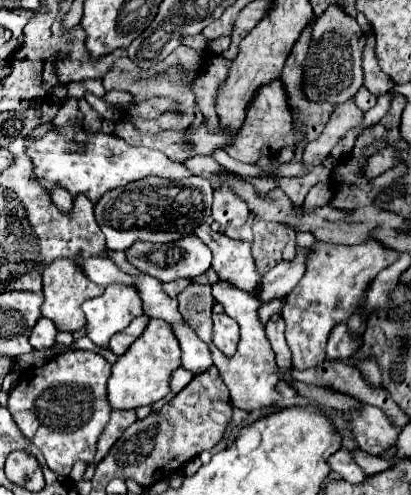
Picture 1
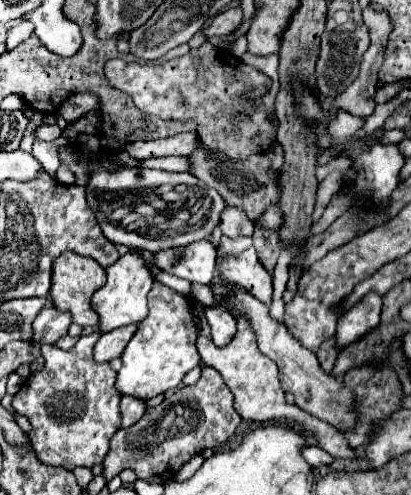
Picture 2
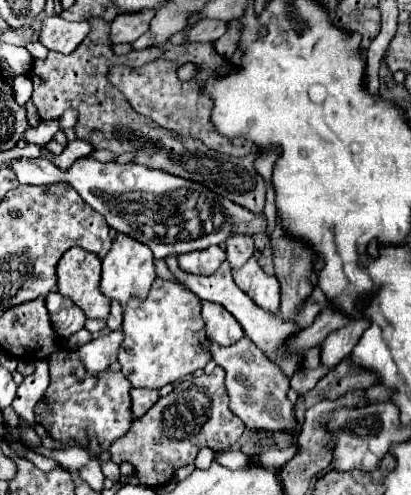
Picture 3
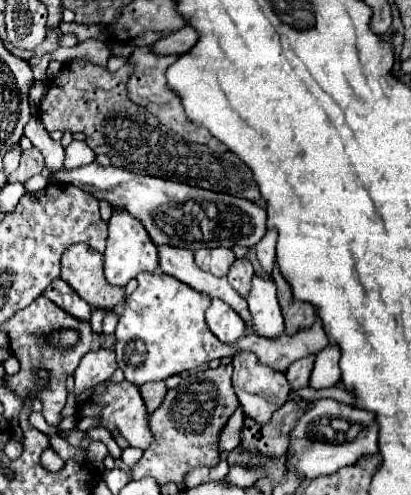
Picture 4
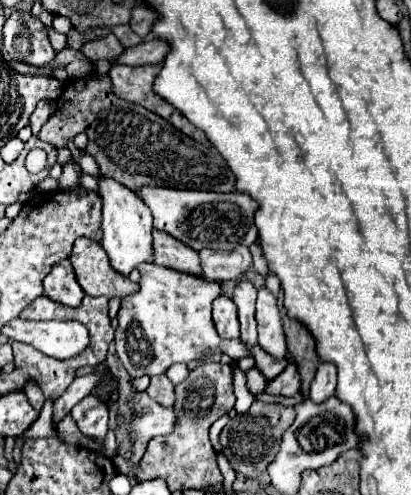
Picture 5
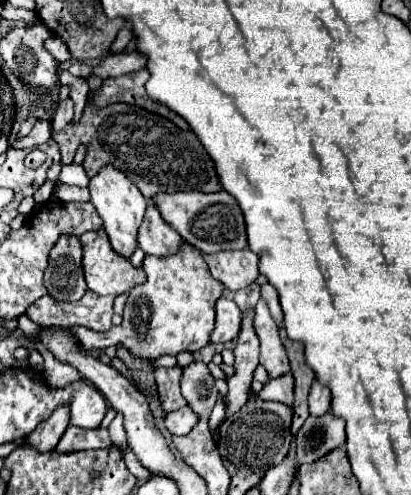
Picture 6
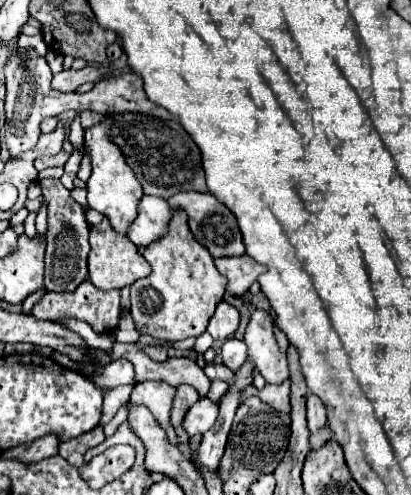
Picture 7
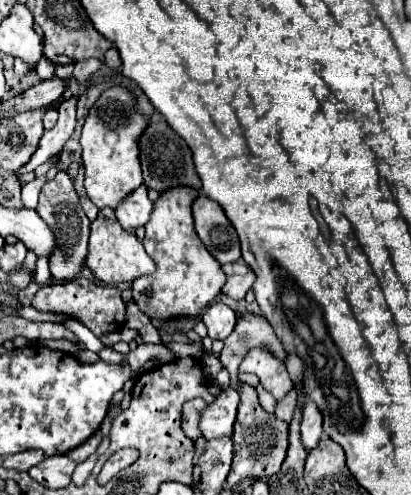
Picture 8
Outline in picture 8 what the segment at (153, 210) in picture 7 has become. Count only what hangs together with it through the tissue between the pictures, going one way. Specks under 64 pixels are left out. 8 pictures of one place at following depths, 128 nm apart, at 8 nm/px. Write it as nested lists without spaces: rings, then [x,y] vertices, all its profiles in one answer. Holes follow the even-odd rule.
[[[140,186],[116,206],[116,218],[122,224],[122,228],[134,232],[138,226],[144,226],[148,222],[150,210],[152,202],[148,200],[148,190],[146,186]]]

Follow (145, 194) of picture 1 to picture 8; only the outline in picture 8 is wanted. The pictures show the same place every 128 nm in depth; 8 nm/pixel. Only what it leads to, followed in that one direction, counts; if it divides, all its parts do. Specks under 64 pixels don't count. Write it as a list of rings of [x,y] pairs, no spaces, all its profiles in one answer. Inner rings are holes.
[[[200,194],[194,204],[194,222],[196,222],[196,232],[208,252],[220,262],[236,262],[240,258],[240,242],[236,236],[236,230],[232,228],[230,220],[224,216],[222,208],[208,200],[204,194]]]

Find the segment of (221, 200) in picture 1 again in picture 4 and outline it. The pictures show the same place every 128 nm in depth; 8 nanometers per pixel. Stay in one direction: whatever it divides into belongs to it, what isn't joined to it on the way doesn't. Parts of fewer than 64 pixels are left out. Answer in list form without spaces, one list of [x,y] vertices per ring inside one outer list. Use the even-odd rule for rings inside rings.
[[[246,258],[236,260],[236,264],[232,264],[232,272],[228,272],[228,282],[232,284],[232,288],[236,288],[236,292],[242,298],[248,298],[252,278],[254,278],[254,268]]]

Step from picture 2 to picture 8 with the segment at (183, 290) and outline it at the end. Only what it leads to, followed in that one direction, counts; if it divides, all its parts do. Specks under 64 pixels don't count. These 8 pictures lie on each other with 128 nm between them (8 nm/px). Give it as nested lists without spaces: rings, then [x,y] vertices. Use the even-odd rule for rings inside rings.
[[[212,304],[204,316],[202,322],[208,328],[208,336],[216,338],[216,340],[226,340],[236,326],[236,312],[226,306],[226,304]]]

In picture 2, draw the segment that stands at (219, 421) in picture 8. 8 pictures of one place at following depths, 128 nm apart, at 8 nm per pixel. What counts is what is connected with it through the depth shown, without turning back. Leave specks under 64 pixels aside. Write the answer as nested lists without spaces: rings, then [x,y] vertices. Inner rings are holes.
[[[100,332],[82,336],[70,350],[44,344],[44,370],[40,370],[36,376],[30,376],[12,400],[16,412],[30,420],[34,428],[28,434],[32,448],[36,448],[34,452],[40,462],[48,466],[74,470],[76,466],[92,468],[102,464],[108,454],[110,438],[122,424],[122,394],[116,388],[116,372],[110,368],[110,364],[96,364],[92,360],[92,346],[98,342],[98,338]]]

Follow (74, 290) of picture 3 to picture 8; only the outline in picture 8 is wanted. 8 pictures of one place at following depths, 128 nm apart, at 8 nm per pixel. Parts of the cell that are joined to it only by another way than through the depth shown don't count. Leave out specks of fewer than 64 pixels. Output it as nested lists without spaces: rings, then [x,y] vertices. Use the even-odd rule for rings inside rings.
[[[102,208],[98,218],[90,224],[90,242],[88,242],[88,256],[86,266],[106,284],[120,284],[120,282],[134,282],[142,274],[152,274],[156,270],[154,260],[146,254],[142,242],[136,234],[124,230],[116,220],[112,208]]]

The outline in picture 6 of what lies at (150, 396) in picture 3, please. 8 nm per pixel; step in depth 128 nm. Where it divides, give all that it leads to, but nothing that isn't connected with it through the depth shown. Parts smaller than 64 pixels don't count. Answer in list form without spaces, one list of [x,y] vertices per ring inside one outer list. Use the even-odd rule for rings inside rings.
[[[178,364],[174,368],[156,368],[156,388],[164,412],[174,412],[186,406],[186,400],[180,392],[180,380],[182,368]]]

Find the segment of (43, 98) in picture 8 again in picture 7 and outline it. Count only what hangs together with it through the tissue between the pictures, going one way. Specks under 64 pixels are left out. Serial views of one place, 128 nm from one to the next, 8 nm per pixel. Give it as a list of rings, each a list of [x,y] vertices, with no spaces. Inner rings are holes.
[[[84,68],[84,70],[64,70],[54,74],[52,80],[52,88],[58,92],[74,92],[78,86],[86,84],[86,82],[96,82],[98,78],[106,76],[106,68]]]

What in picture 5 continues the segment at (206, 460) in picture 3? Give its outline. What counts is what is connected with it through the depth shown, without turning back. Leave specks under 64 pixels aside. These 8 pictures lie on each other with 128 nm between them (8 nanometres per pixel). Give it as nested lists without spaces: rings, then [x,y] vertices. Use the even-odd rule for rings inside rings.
[[[232,360],[230,362],[230,368],[232,368],[232,378],[234,378],[234,394],[236,394],[236,404],[234,404],[234,410],[236,412],[246,412],[250,408],[250,404],[254,402],[252,394],[248,392],[246,388],[246,372],[240,370],[240,366]]]

